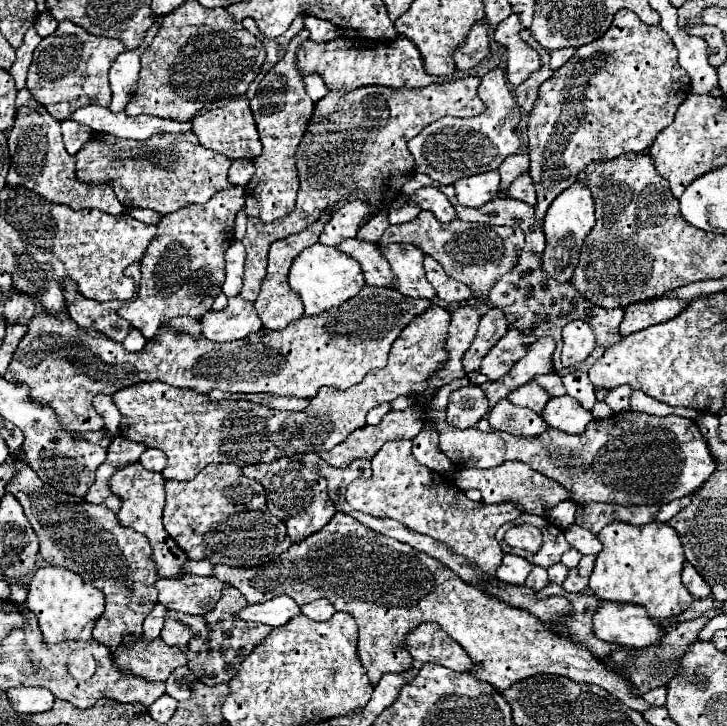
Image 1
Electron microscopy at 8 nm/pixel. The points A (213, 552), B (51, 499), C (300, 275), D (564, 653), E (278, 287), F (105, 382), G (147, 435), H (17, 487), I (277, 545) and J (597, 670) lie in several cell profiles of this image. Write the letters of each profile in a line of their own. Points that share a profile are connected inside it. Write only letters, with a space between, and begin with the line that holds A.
A I
B H
C
D J
E
F
G

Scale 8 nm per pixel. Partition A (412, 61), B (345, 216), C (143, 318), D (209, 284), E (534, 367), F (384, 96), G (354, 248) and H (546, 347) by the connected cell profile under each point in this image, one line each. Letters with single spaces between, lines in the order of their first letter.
A
B
C D
E H
F
G

